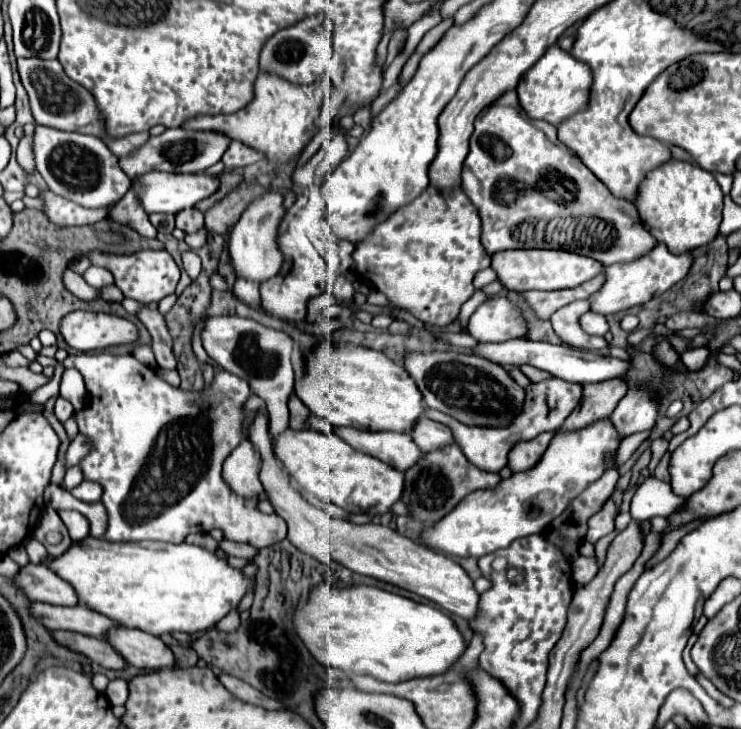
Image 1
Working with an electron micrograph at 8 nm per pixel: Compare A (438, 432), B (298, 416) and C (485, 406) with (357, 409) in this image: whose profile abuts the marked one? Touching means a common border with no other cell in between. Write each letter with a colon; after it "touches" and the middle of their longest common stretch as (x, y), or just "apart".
A: touches (416, 423)
B: touches (303, 403)
C: touches (416, 384)

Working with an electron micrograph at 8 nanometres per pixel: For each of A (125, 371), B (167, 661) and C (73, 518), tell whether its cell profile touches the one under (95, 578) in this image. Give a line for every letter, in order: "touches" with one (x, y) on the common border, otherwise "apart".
A: touches (143, 541)
B: touches (140, 630)
C: touches (82, 540)

